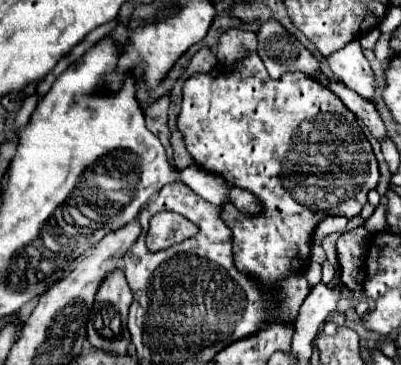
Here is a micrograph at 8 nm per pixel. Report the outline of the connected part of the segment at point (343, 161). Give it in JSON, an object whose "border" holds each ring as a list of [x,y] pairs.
{"border":[[[249,54],[247,58],[233,62],[229,66],[217,64],[209,74],[197,74],[193,78],[189,78],[183,86],[183,106],[181,106],[181,114],[177,118],[177,128],[185,138],[185,146],[187,152],[195,158],[195,162],[199,166],[203,166],[205,170],[213,170],[219,176],[223,176],[229,184],[251,190],[263,204],[263,212],[259,216],[249,216],[243,214],[239,210],[233,210],[233,206],[223,206],[223,220],[225,224],[233,230],[233,256],[235,256],[235,264],[241,272],[249,272],[253,274],[257,280],[261,280],[263,284],[275,284],[275,280],[281,280],[293,272],[305,272],[305,268],[309,266],[309,250],[311,250],[311,238],[313,238],[313,230],[317,228],[317,224],[327,218],[327,216],[345,216],[345,218],[355,218],[361,208],[367,204],[367,194],[369,190],[373,190],[379,182],[379,164],[377,158],[373,154],[373,148],[369,144],[369,140],[365,140],[363,130],[357,124],[357,118],[353,112],[347,110],[347,106],[329,90],[325,90],[325,86],[317,84],[317,80],[313,80],[311,76],[303,74],[303,72],[287,72],[283,74],[279,80],[269,78],[261,58],[257,54]]]}

